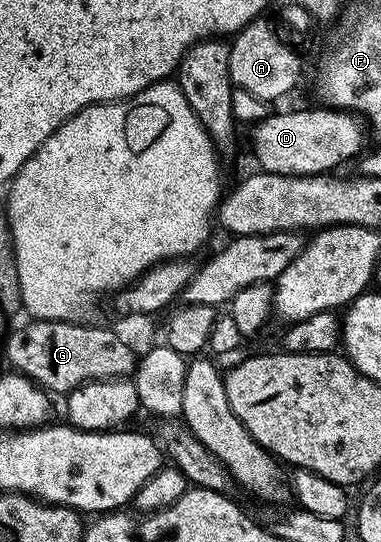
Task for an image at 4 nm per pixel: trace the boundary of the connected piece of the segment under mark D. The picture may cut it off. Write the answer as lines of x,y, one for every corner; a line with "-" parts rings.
327,107
320,109
300,109
288,113
273,113
263,116
258,125
252,131
252,143
255,151
260,154
259,167
267,174
317,175
333,172
342,161
348,161
355,156
357,158
363,148
364,129
357,120
357,116
349,112

